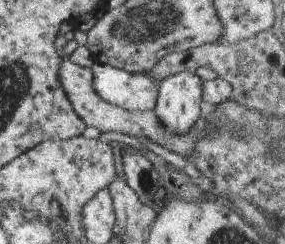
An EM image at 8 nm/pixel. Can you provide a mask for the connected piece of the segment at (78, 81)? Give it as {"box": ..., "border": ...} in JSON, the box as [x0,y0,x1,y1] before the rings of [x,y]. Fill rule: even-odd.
{"box":[59,60,203,157],"border":[[[69,60],[60,61],[59,81],[61,82],[61,87],[66,98],[70,101],[78,118],[82,119],[85,126],[94,126],[100,133],[118,132],[118,134],[127,134],[137,140],[138,138],[146,138],[150,142],[160,144],[160,146],[163,146],[166,150],[170,150],[170,152],[175,152],[179,156],[186,157],[191,154],[191,151],[195,148],[195,140],[203,132],[203,121],[196,121],[196,124],[190,127],[185,133],[174,133],[161,125],[157,114],[153,110],[129,111],[128,109],[123,109],[115,104],[106,102],[98,96],[98,93],[95,93],[92,86],[93,76],[91,70],[76,66],[76,64]]]}

